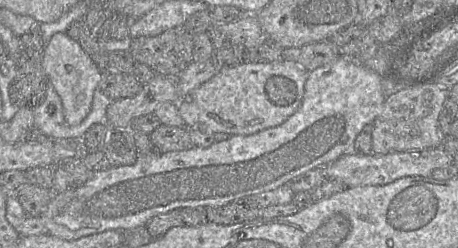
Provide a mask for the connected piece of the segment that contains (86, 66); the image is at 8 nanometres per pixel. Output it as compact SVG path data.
M65 32L55 33L43 47L42 66L48 81L61 99L66 124L69 126L80 124L90 111L94 92L100 84L102 71L80 44Z

